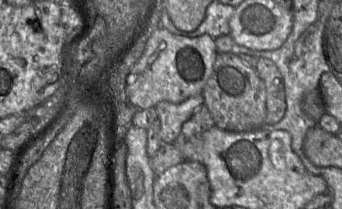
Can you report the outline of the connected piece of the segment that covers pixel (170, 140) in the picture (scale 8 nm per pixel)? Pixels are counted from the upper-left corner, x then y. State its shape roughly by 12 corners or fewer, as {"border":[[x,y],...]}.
{"border":[[202,94],[154,108],[162,143],[173,144],[182,125],[204,104]]}

